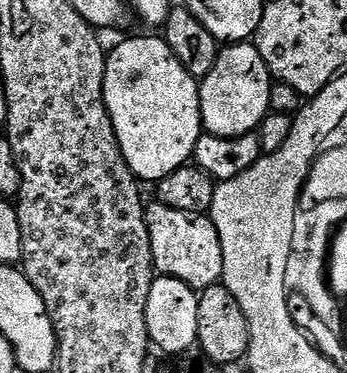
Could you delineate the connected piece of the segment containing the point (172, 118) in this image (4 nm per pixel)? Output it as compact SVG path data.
M146 34L150 35L138 35L135 39L124 40L115 51L111 50L107 54L102 99L106 102L114 135L118 138L122 156L130 170L139 180L157 181L193 160L197 141L204 134L204 128L198 96L199 80L178 60L165 38L158 36L157 39L154 36L157 34Z

